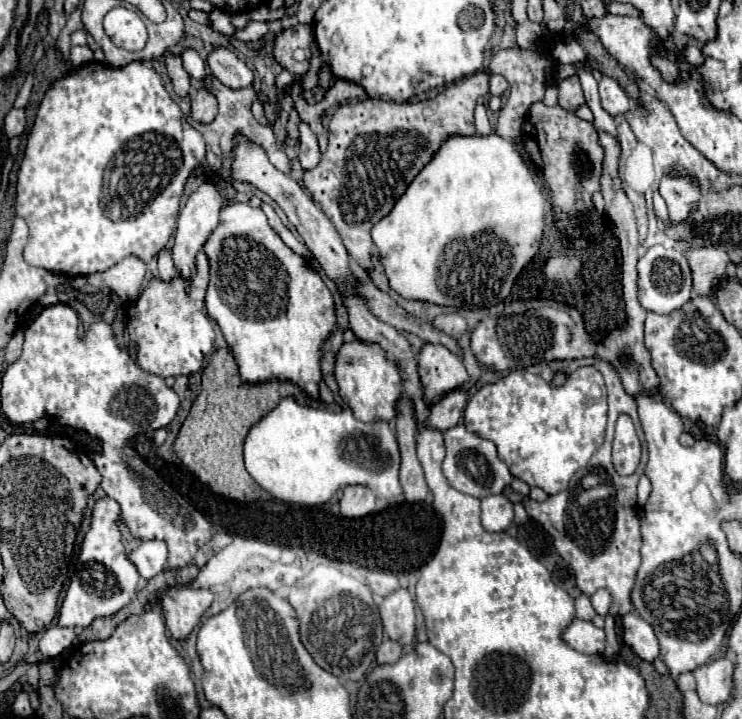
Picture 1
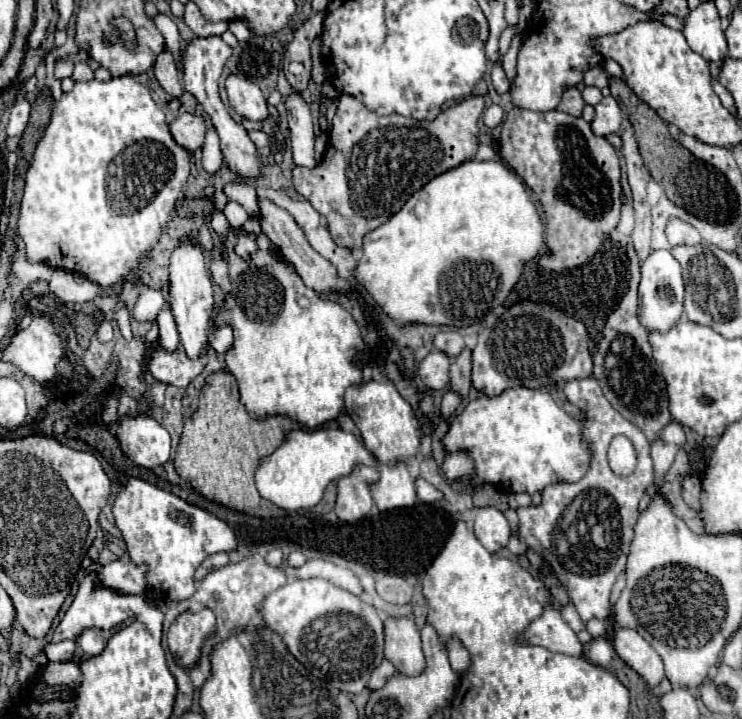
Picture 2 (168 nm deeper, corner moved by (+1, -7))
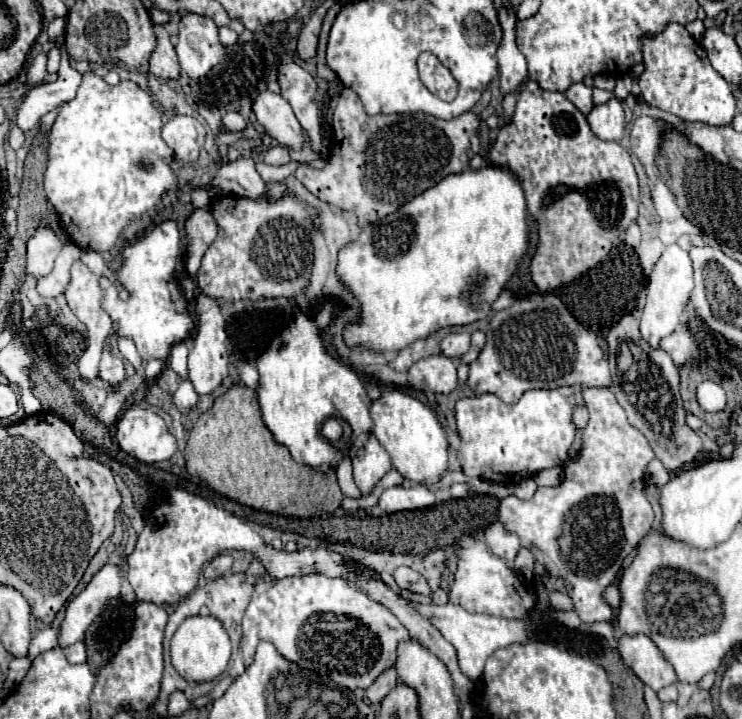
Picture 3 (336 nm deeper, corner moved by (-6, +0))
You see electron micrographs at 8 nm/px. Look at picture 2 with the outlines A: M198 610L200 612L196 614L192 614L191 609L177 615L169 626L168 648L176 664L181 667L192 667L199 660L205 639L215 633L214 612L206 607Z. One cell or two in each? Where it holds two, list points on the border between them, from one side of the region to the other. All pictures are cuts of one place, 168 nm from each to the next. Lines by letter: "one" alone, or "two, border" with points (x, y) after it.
A: one

